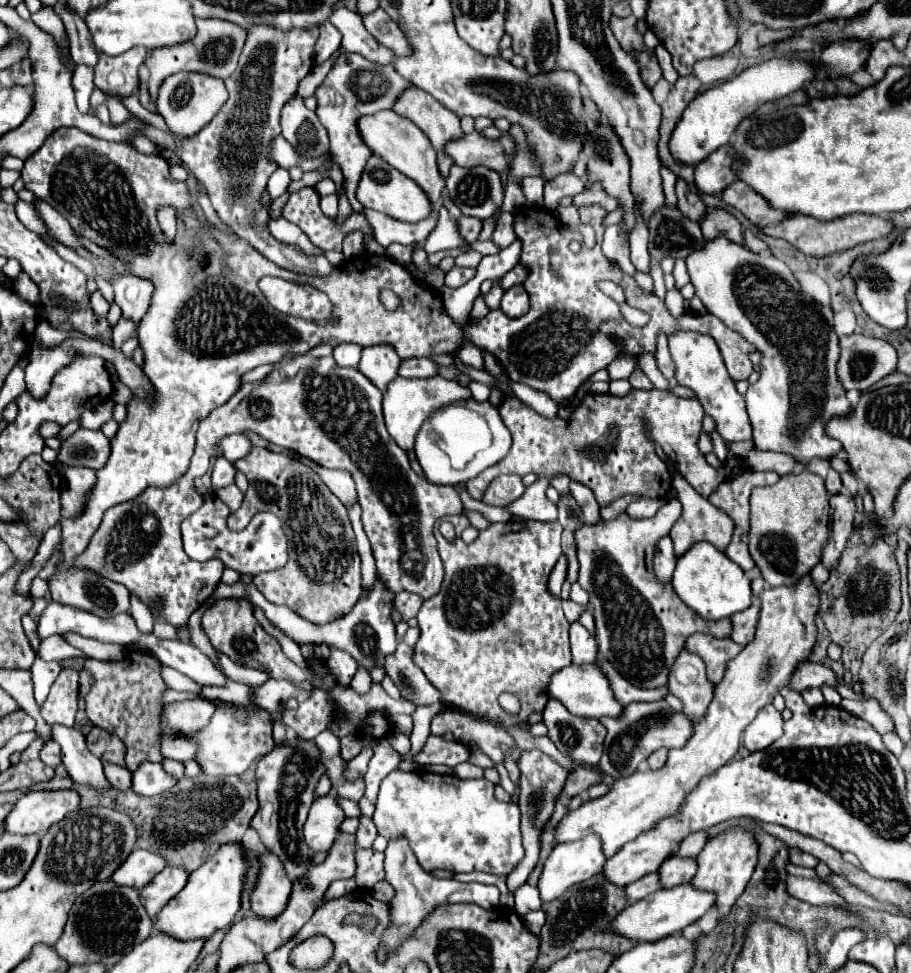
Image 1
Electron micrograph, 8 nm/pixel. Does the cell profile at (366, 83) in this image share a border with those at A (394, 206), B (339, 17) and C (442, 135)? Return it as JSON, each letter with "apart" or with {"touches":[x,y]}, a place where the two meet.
{"A":{"touches":[358,185]},"B":{"touches":[367,58]},"C":{"touches":[400,95]}}

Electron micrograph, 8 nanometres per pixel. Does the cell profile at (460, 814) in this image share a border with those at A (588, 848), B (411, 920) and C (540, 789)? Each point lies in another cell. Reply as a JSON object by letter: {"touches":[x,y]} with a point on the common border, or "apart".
{"A":"apart","B":{"touches":[412,851]},"C":{"touches":[521,837]}}

